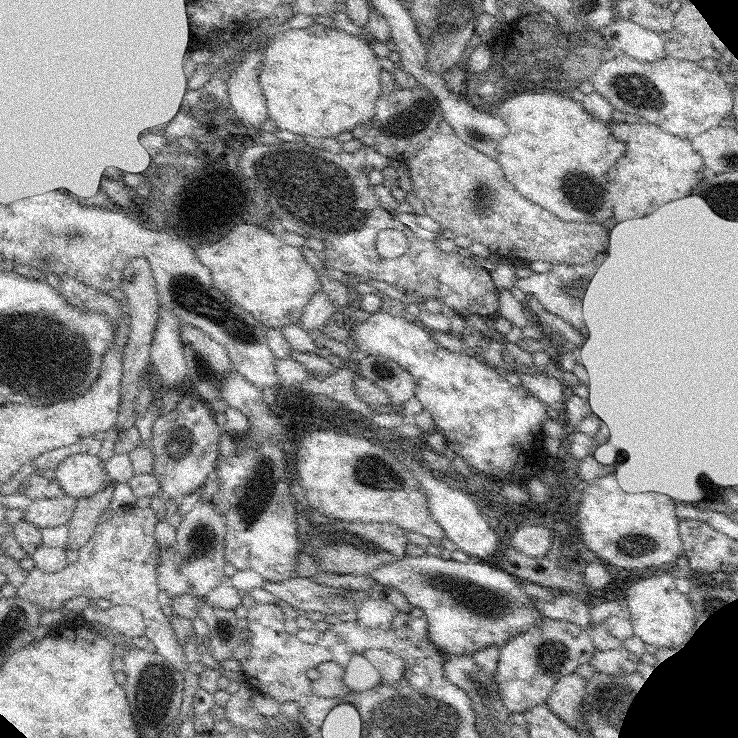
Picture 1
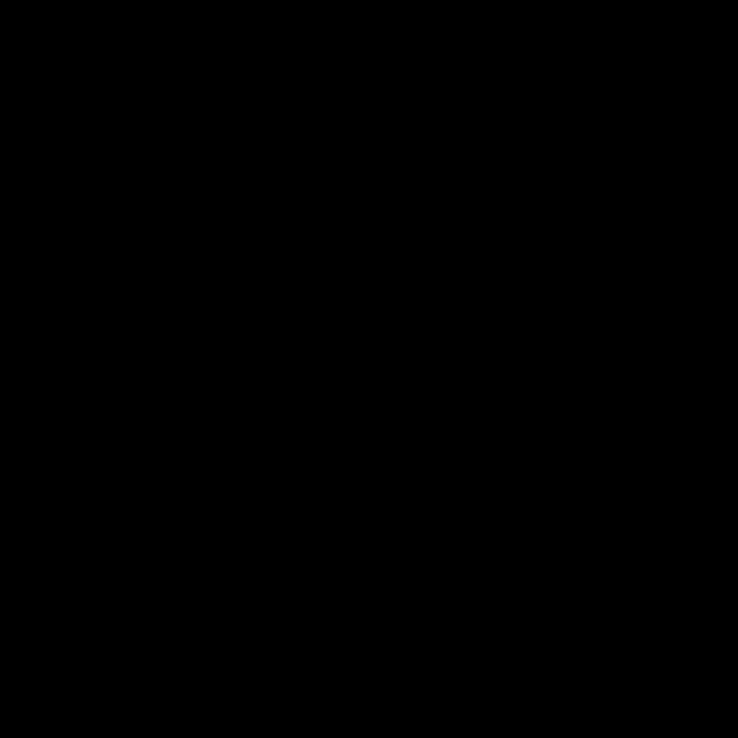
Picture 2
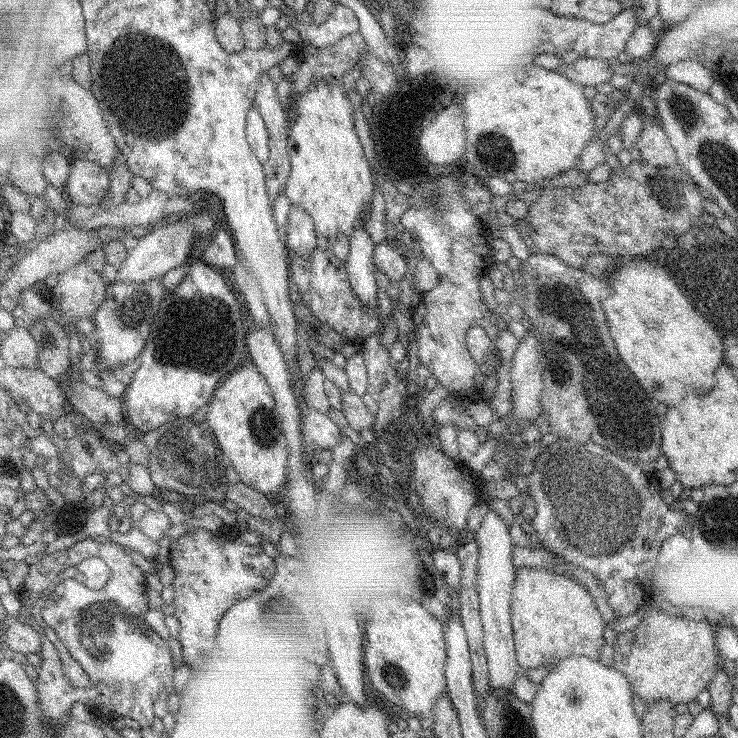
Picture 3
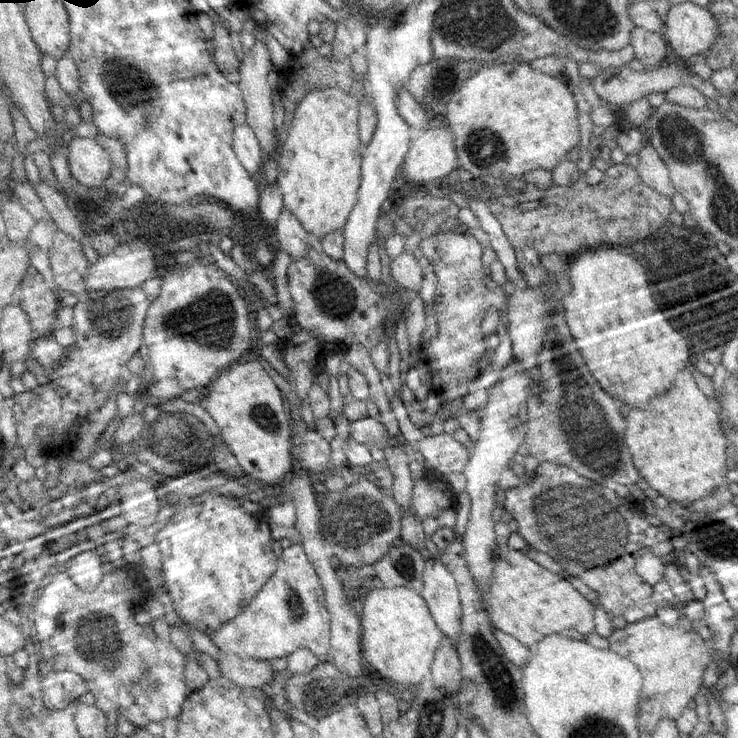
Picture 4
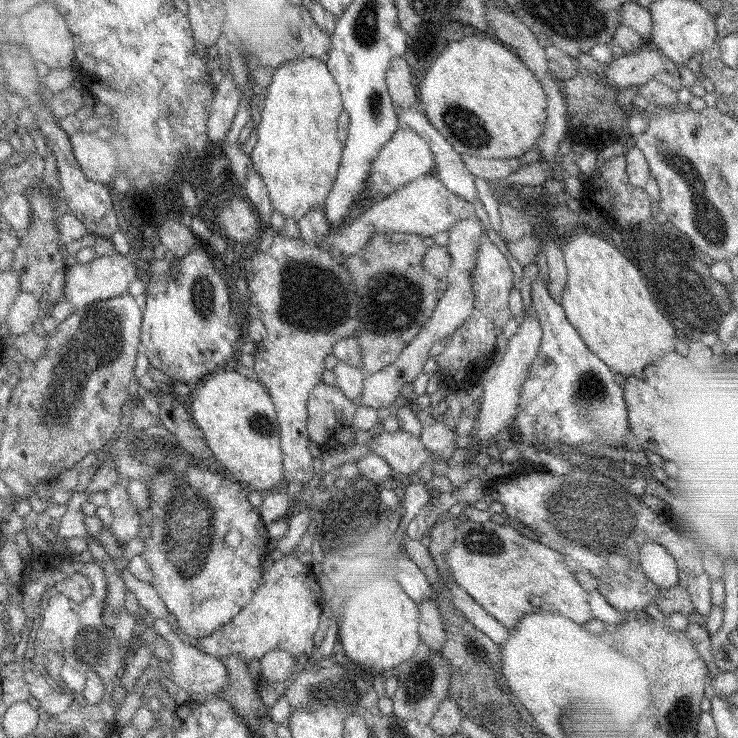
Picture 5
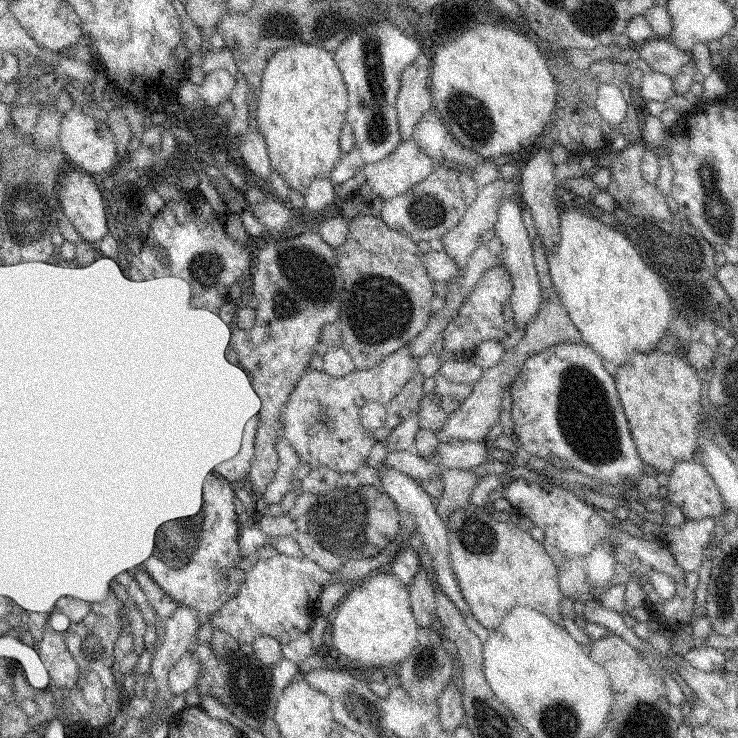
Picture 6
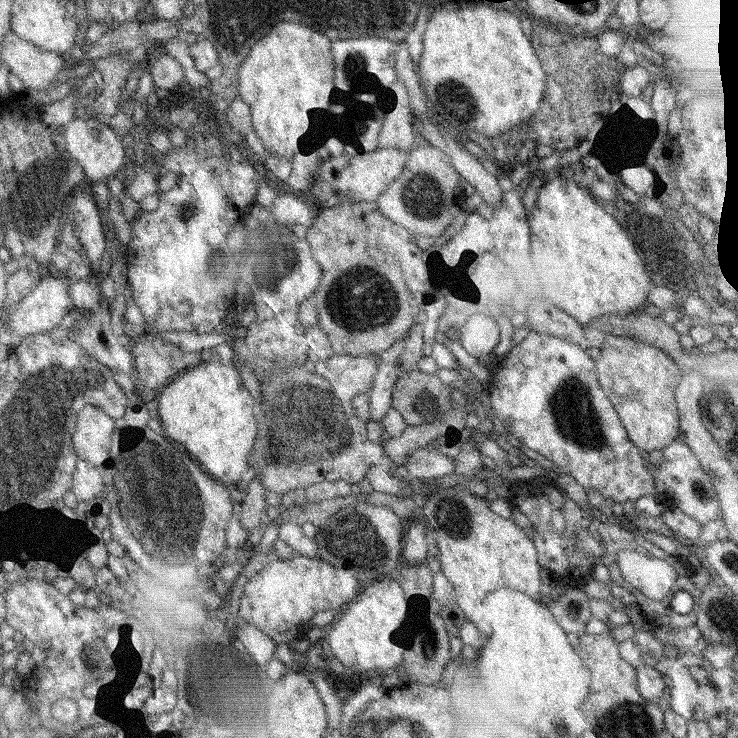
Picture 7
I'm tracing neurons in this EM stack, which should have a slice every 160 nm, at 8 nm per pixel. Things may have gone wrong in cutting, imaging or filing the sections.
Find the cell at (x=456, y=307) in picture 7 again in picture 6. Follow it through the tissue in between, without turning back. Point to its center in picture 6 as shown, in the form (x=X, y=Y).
(x=482, y=317)

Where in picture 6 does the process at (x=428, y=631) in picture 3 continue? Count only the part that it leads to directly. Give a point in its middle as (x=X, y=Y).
(x=375, y=624)

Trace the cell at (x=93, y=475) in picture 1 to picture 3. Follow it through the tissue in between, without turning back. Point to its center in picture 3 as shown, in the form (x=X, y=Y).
(x=87, y=183)

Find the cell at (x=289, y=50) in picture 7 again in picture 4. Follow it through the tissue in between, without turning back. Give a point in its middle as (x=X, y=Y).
(x=320, y=168)

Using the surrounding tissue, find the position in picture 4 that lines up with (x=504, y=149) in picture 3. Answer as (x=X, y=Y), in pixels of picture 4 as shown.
(x=505, y=152)

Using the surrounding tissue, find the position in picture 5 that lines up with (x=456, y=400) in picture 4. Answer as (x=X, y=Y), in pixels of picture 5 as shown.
(x=461, y=393)

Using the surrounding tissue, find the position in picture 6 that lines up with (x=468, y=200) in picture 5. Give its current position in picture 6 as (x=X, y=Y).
(x=463, y=207)

